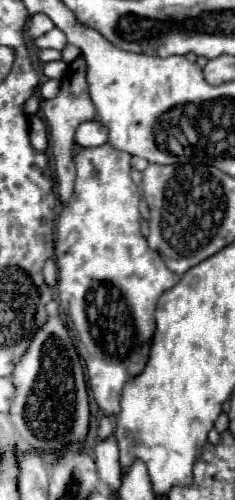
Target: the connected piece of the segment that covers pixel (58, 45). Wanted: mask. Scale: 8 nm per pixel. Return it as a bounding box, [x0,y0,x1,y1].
[34,27,68,51]

